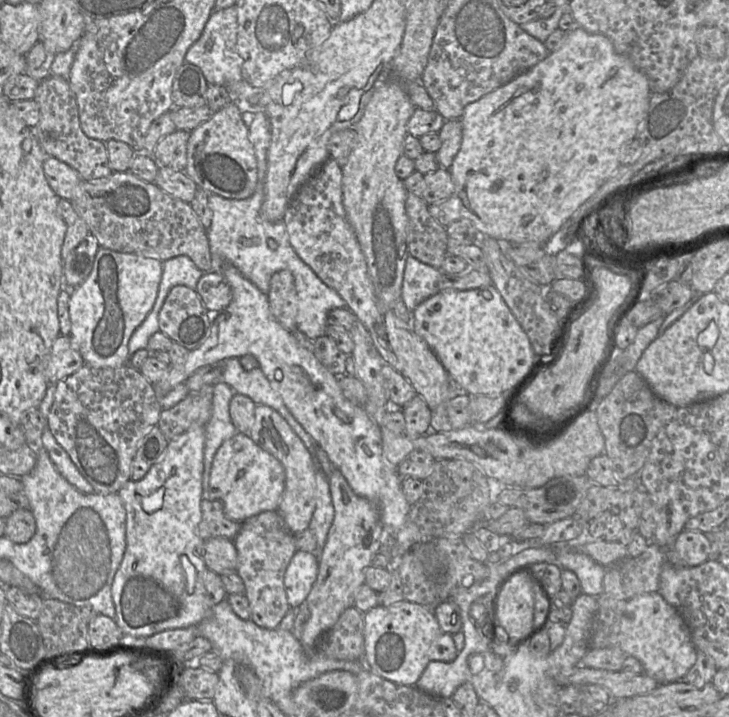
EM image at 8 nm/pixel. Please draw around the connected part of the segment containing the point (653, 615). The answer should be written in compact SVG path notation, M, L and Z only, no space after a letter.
M658 591L637 595L627 601L620 621L618 646L626 655L638 659L644 674L659 685L683 680L697 656L684 620Z

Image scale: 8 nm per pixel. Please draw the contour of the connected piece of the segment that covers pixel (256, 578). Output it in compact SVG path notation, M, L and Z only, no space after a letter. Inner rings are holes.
M277 510L265 511L242 521L233 542L237 550L236 572L245 585L244 594L249 601L250 620L262 628L275 629L290 609L284 575L297 551L294 533Z

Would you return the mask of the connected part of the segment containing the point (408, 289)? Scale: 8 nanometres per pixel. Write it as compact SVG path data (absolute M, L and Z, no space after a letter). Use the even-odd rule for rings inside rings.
M412 256L406 260L402 293L407 309L414 312L422 302L440 292L441 270L420 262Z

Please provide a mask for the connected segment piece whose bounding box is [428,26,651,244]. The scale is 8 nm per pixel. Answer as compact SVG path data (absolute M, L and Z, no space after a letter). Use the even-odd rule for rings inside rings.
M576 26L566 32L560 47L544 60L465 107L460 119L463 129L461 147L449 168L455 190L449 198L428 205L430 214L444 227L456 220L468 219L481 237L492 237L504 244L545 244L621 165L620 150L637 137L649 108L650 97L646 76L628 58L616 52L608 37L589 33Z

